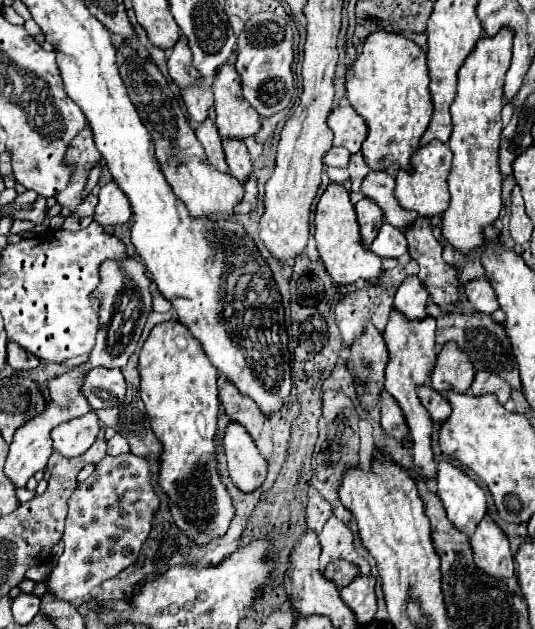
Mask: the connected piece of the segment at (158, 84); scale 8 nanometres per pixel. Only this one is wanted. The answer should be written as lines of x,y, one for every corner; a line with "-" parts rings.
133,39
131,45
119,47
119,57
125,59
119,65
121,79
127,87
127,93
149,129
153,143
155,143
155,155
161,165
161,171
171,185
175,197
183,201
189,209
189,215
193,219
211,217
211,215
233,215
233,207
243,199
243,185
229,173
221,173
215,167
209,165
203,145
197,141
195,131
191,129
177,95
169,89
165,77
159,73
159,69
151,63
149,57
141,57
139,53
139,39

